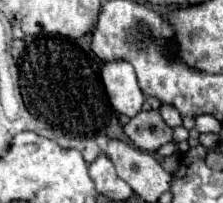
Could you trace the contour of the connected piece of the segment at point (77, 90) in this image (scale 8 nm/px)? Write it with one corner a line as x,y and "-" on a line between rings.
26,37
26,49
18,57
20,91
26,109
54,131
74,137
112,135
112,139
126,141
122,125
110,107
106,91
100,81
96,61
86,55
72,39
64,37

